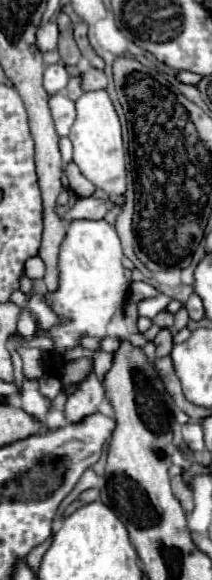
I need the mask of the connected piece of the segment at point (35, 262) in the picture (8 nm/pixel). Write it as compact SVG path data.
M32 256L32 258L28 258L26 264L24 264L24 272L26 272L28 278L32 278L32 280L40 280L40 278L44 276L44 262L42 262L42 258L40 258L40 256Z

